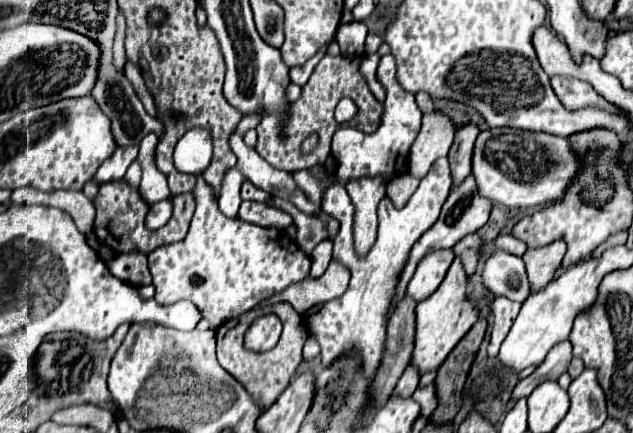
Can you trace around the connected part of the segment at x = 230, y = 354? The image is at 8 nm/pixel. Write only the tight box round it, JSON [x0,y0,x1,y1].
[216,302,307,412]

